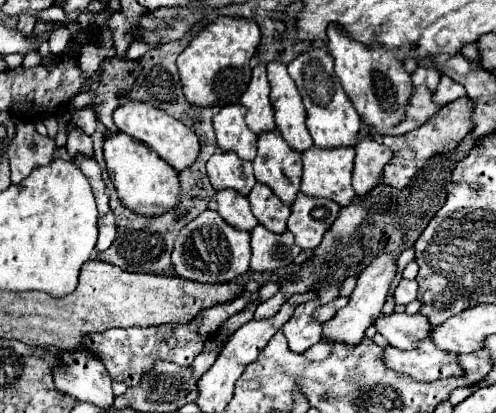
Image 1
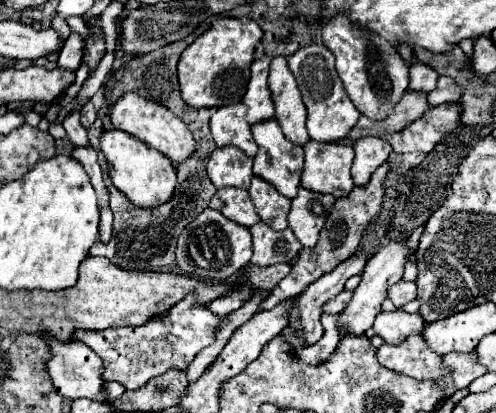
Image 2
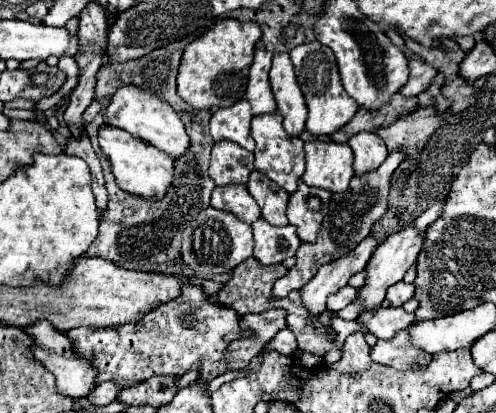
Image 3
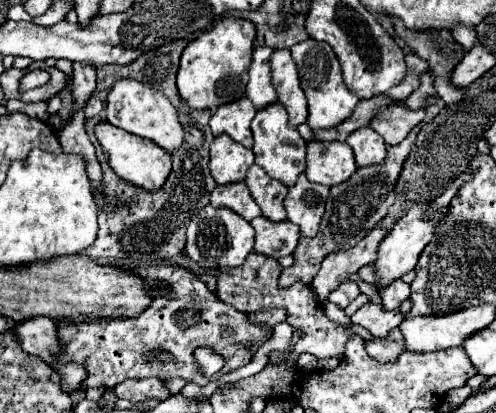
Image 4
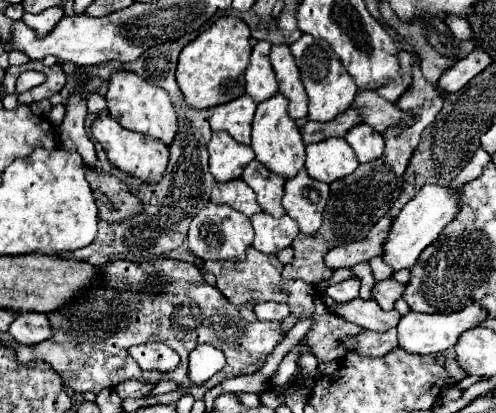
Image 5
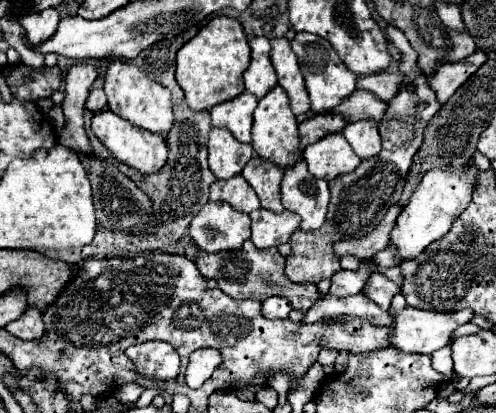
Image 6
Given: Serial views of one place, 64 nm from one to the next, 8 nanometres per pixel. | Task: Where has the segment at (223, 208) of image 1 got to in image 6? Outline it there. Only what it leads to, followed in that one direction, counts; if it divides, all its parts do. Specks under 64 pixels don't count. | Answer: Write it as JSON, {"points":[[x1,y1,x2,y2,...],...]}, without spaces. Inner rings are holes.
{"points":[[238,174,228,180,216,180,210,186,210,200,212,202,228,202,234,210,250,214,260,208,260,200,252,186]]}

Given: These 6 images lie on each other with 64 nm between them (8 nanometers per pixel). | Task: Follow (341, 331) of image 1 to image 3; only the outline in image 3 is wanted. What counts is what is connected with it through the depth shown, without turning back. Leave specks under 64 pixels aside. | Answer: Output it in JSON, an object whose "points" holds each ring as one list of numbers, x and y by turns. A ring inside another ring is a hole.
{"points":[[406,226,400,232,388,236,376,248,376,252,372,254,372,260,366,264,366,274,368,274,366,276,366,282,364,282,362,288,358,288,358,298,362,300,360,312,376,312,382,306,382,302,386,298,386,290,392,284,400,282,404,278,406,270,416,264,416,256,418,256,418,252,422,248,422,242,424,242,424,234,418,234,414,226]]}

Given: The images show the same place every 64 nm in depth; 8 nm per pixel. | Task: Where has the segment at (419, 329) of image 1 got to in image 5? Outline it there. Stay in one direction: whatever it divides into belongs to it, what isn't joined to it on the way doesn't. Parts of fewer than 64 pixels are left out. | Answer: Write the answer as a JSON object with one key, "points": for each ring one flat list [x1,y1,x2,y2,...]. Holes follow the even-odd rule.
{"points":[[352,300,352,302,346,302,346,304,336,304,338,306,338,314,348,320,348,322,354,322,366,330,372,330,372,332,386,332,390,328,396,328,398,326,398,320,400,320,400,314,396,310,390,310,390,312,384,312,376,300]]}

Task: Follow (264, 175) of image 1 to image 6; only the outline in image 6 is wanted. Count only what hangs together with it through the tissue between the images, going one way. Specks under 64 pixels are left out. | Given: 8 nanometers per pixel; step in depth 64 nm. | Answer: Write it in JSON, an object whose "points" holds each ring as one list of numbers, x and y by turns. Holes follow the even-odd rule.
{"points":[[276,86,258,102,258,108,254,110,254,124,252,124,252,146,254,146,254,152,262,160,268,160,268,162,276,164,278,168,286,170,286,168,292,168,294,164,298,164,300,160,304,160,298,142,300,140,298,140,296,116,290,110,288,96,282,92,280,86]]}

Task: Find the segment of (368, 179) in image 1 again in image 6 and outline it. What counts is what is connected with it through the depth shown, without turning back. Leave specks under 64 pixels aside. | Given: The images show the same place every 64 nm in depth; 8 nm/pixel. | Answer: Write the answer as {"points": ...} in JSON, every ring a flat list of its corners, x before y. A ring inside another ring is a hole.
{"points":[[374,120,350,122,342,134,348,140,348,144,354,148,354,152,360,156,360,160,368,160,380,154,382,150,382,140]]}

